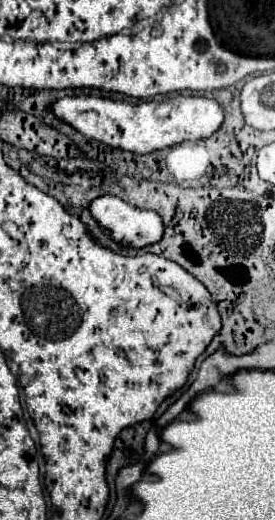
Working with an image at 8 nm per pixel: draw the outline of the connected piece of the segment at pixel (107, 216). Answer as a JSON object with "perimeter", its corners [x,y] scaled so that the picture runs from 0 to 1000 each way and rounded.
{"perimeter":[[[360,377],[324,392],[338,423],[455,477],[520,477],[593,454],[593,423],[571,408],[505,404],[425,377]]]}

